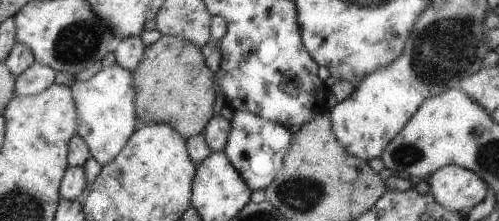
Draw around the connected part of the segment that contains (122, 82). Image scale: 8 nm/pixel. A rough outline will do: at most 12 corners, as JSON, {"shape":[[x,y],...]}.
{"shape":[[107,66],[72,94],[102,166],[136,130],[134,72]]}

